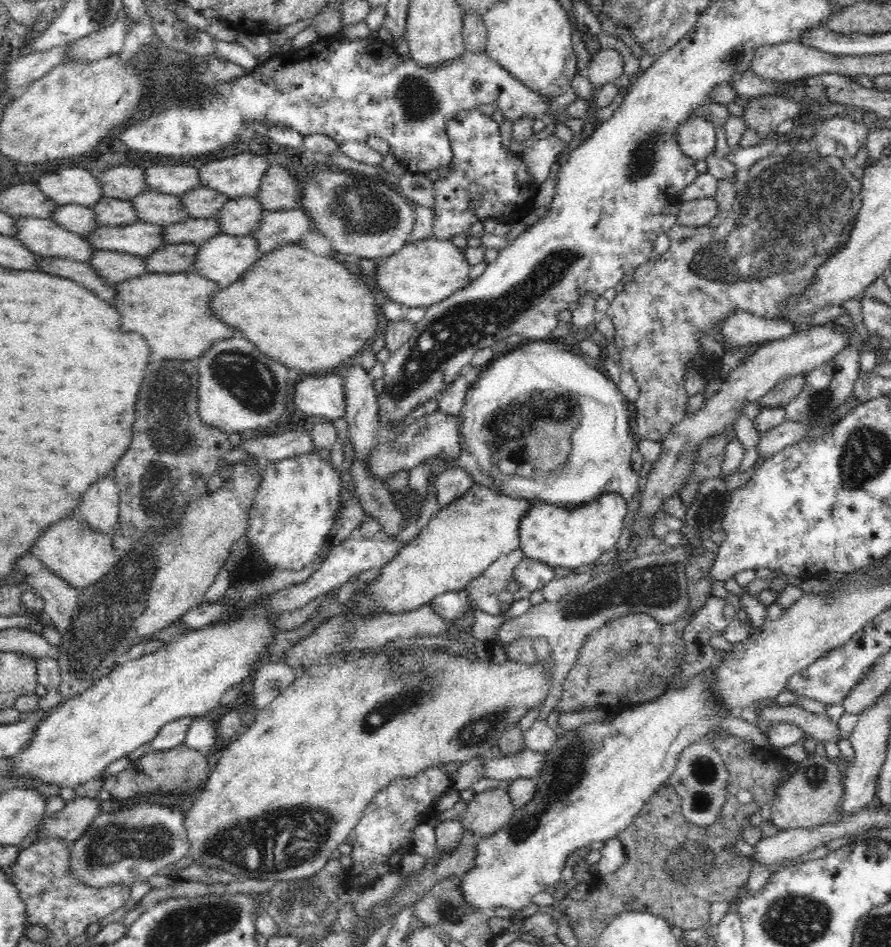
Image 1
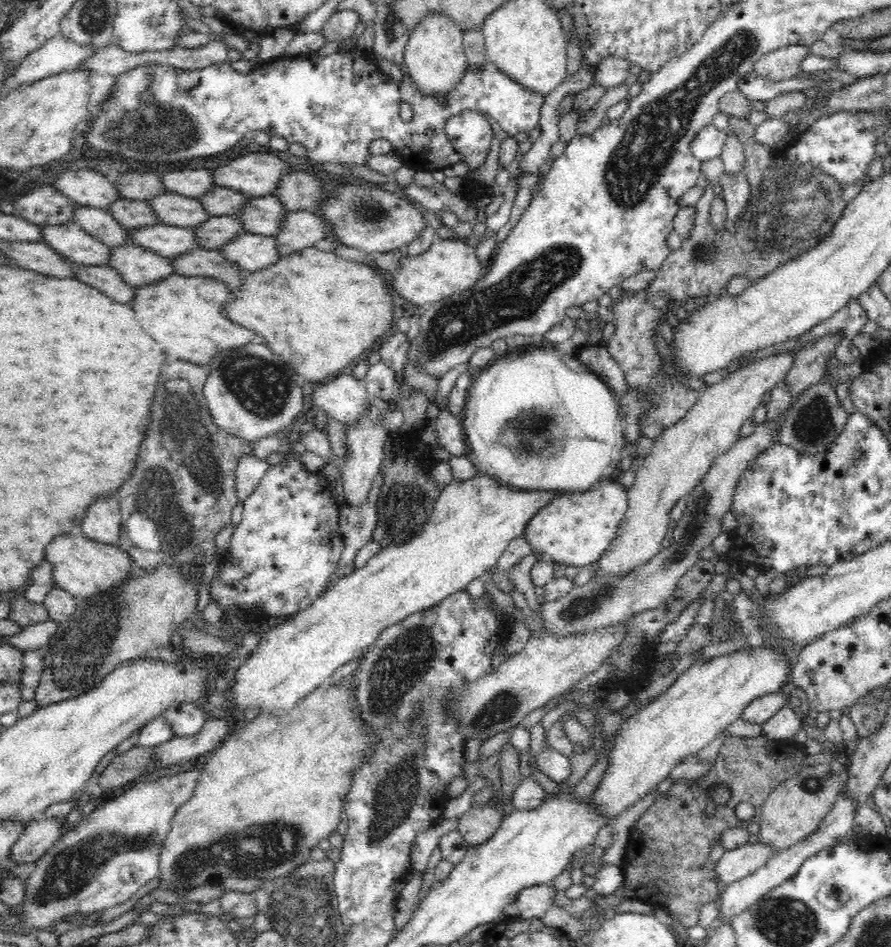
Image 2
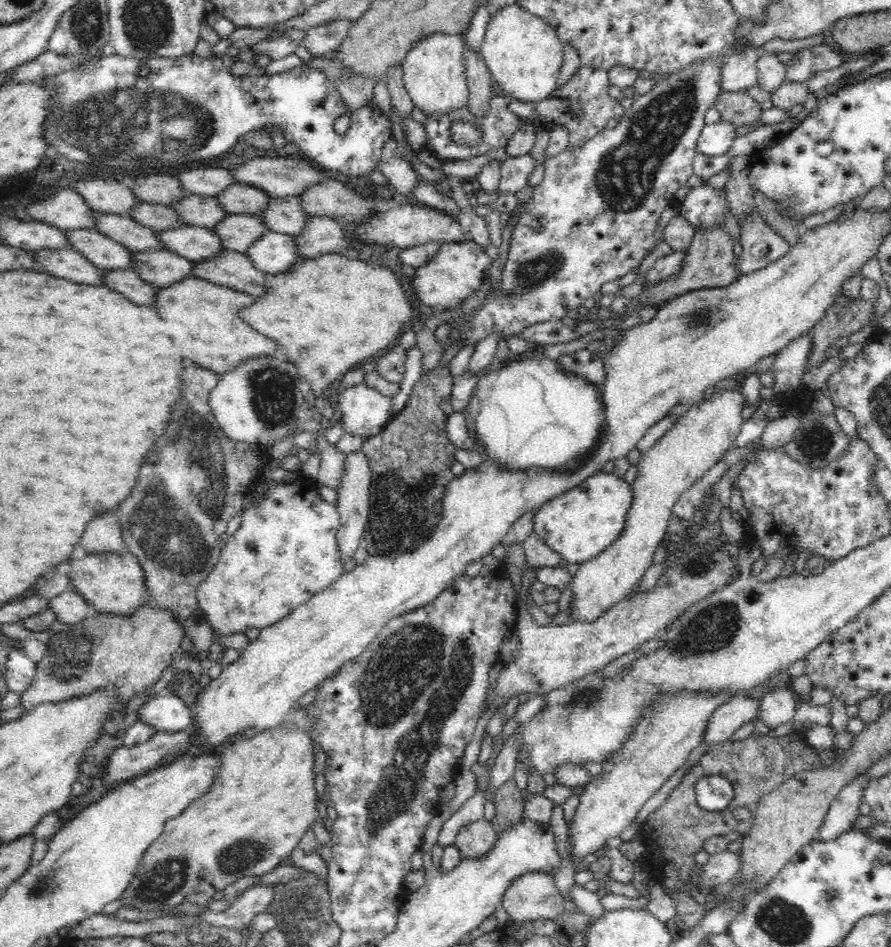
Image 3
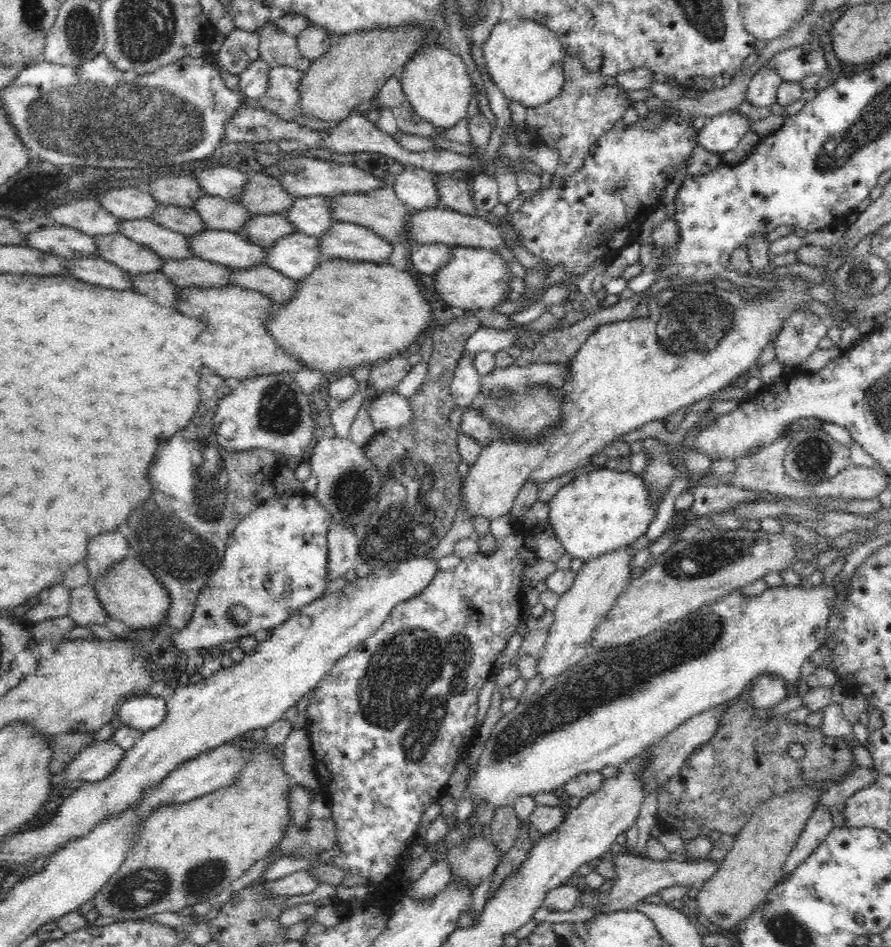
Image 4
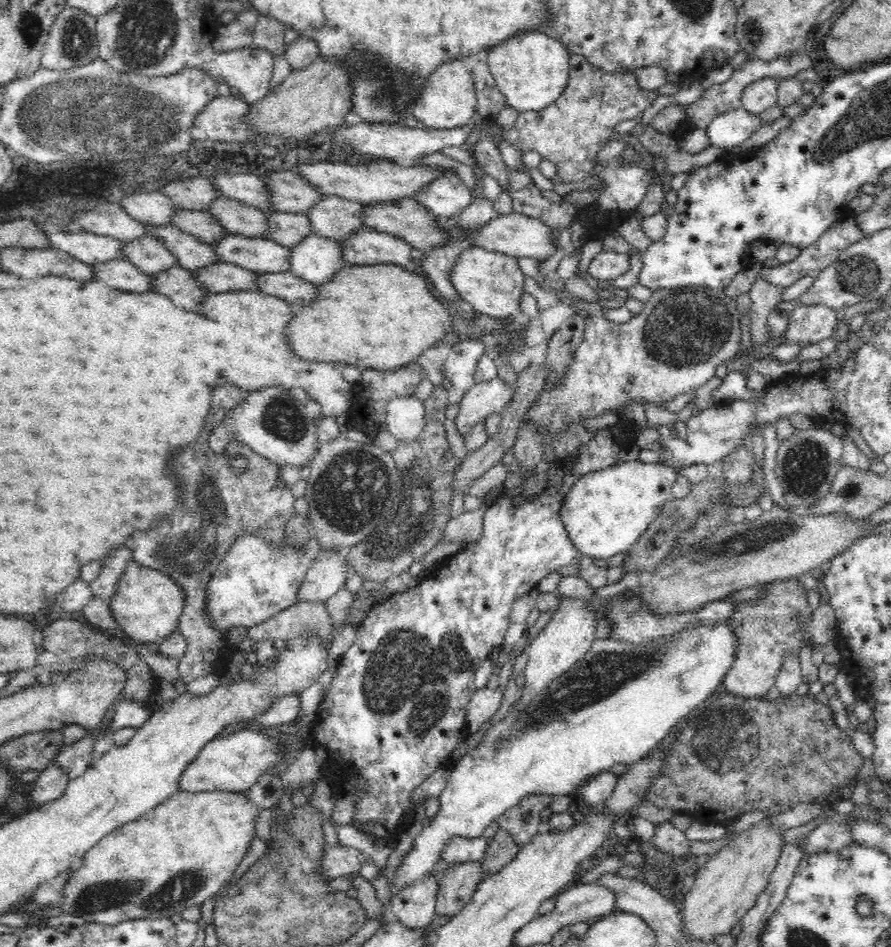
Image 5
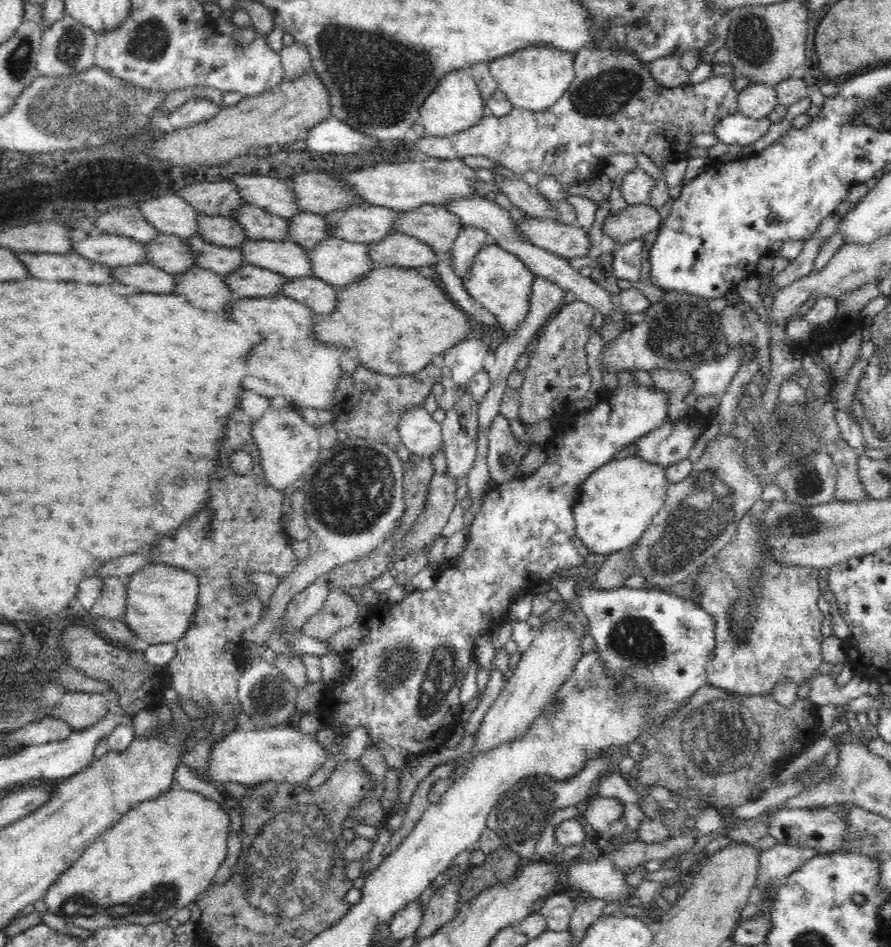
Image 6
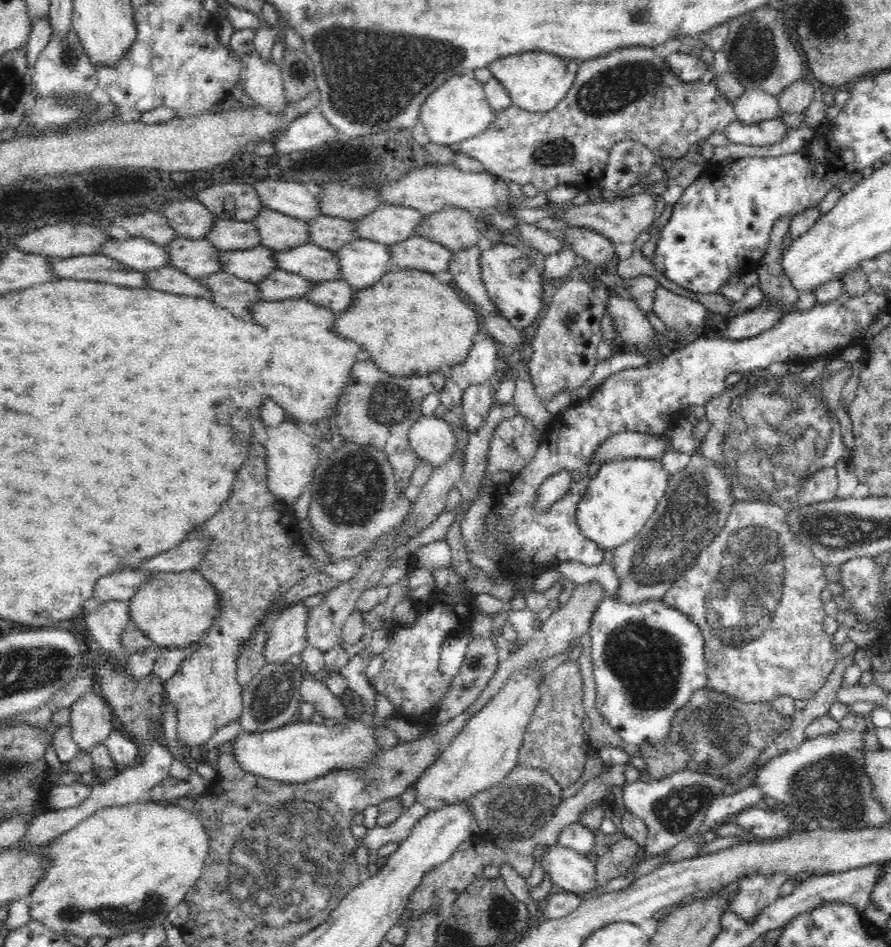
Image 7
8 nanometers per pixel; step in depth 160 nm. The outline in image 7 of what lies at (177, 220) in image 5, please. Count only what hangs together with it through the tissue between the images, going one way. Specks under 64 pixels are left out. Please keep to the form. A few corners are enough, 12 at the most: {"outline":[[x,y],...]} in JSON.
{"outline":[[216,218],[206,239],[220,251],[260,245],[252,221]]}

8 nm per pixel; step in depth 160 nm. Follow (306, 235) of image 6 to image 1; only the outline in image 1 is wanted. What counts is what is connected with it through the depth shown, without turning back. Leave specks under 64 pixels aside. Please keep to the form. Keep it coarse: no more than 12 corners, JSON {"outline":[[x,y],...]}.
{"outline":[[216,217],[164,227],[166,244],[200,246],[221,232]]}

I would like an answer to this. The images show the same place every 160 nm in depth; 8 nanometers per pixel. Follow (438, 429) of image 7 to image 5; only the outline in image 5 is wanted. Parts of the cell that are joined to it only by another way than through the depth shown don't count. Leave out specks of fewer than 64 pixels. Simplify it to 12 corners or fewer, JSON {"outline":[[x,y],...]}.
{"outline":[[414,397],[392,399],[385,429],[413,441],[425,428],[425,407]]}

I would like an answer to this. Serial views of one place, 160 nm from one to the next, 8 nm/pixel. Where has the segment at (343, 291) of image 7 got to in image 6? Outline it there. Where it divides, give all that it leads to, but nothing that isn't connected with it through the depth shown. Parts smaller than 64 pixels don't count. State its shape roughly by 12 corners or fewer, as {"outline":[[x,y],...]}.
{"outline":[[314,277],[290,280],[280,294],[314,310],[333,313],[338,292]]}

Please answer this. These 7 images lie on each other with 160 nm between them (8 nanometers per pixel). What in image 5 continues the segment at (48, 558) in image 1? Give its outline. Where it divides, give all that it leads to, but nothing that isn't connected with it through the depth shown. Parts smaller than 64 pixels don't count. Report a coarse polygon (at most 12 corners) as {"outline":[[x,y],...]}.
{"outline":[[131,560],[109,604],[120,635],[153,647],[186,599],[170,575]]}

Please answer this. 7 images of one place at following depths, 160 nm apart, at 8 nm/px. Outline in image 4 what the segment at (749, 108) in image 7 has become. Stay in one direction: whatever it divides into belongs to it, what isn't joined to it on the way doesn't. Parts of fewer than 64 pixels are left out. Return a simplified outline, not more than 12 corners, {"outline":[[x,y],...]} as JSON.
{"outline":[[764,65],[752,77],[745,100],[771,107],[783,82]]}

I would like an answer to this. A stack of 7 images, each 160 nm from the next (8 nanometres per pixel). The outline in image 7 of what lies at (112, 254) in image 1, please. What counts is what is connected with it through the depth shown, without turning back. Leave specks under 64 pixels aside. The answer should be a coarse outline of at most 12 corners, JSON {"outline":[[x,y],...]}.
{"outline":[[276,270],[258,283],[262,300],[301,298],[314,281]]}

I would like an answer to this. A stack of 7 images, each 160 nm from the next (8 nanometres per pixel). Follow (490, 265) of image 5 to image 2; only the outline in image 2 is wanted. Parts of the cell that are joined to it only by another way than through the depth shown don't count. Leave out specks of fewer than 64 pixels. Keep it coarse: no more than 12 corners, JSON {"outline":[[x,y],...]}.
{"outline":[[463,239],[405,254],[394,290],[421,307],[484,276]]}

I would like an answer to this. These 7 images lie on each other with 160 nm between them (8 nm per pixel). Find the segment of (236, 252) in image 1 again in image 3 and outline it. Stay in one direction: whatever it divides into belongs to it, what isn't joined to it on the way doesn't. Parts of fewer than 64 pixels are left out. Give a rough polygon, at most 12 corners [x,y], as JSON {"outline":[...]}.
{"outline":[[274,231],[247,253],[270,276],[292,271],[302,259],[295,236]]}

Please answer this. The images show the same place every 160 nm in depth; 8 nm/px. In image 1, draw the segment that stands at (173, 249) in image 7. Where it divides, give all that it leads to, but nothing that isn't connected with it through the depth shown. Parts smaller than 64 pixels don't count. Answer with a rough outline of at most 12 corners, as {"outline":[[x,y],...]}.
{"outline":[[16,218],[13,236],[37,256],[88,263],[86,237],[52,218]]}

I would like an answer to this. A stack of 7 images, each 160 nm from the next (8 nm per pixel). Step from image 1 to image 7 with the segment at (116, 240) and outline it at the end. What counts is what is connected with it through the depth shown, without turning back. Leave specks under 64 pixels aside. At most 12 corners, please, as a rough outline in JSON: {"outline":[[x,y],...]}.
{"outline":[[312,242],[272,255],[315,283],[341,278],[336,254]]}

